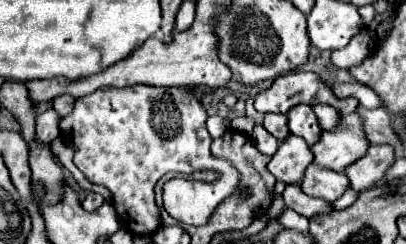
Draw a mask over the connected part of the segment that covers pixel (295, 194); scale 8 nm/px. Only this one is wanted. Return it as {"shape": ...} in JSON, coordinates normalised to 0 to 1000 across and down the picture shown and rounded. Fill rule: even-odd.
{"shape":[[[704,754],[704,779],[695,787],[695,811],[704,828],[704,852],[719,852],[724,869],[754,885],[754,893],[768,893],[778,877],[803,877],[813,869],[813,836],[803,820],[788,820],[788,811],[768,811],[768,803],[754,803],[734,754]]]}

